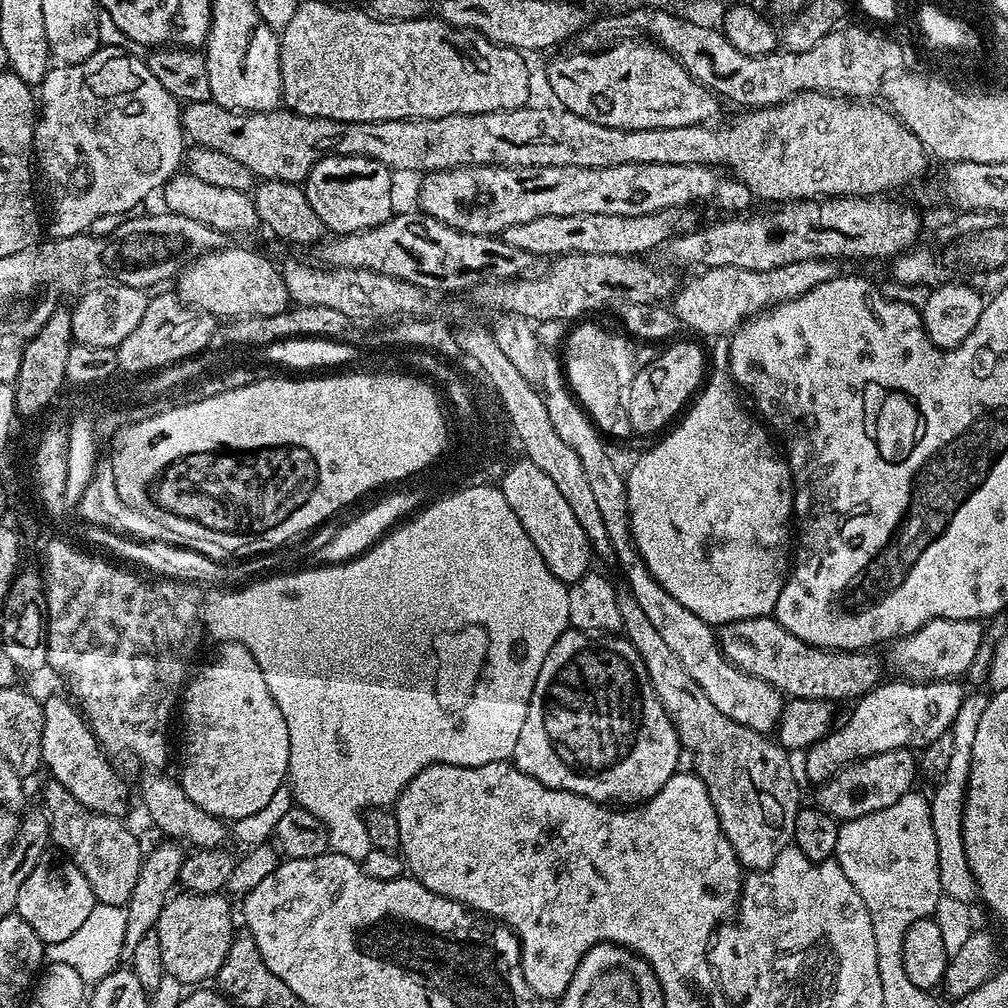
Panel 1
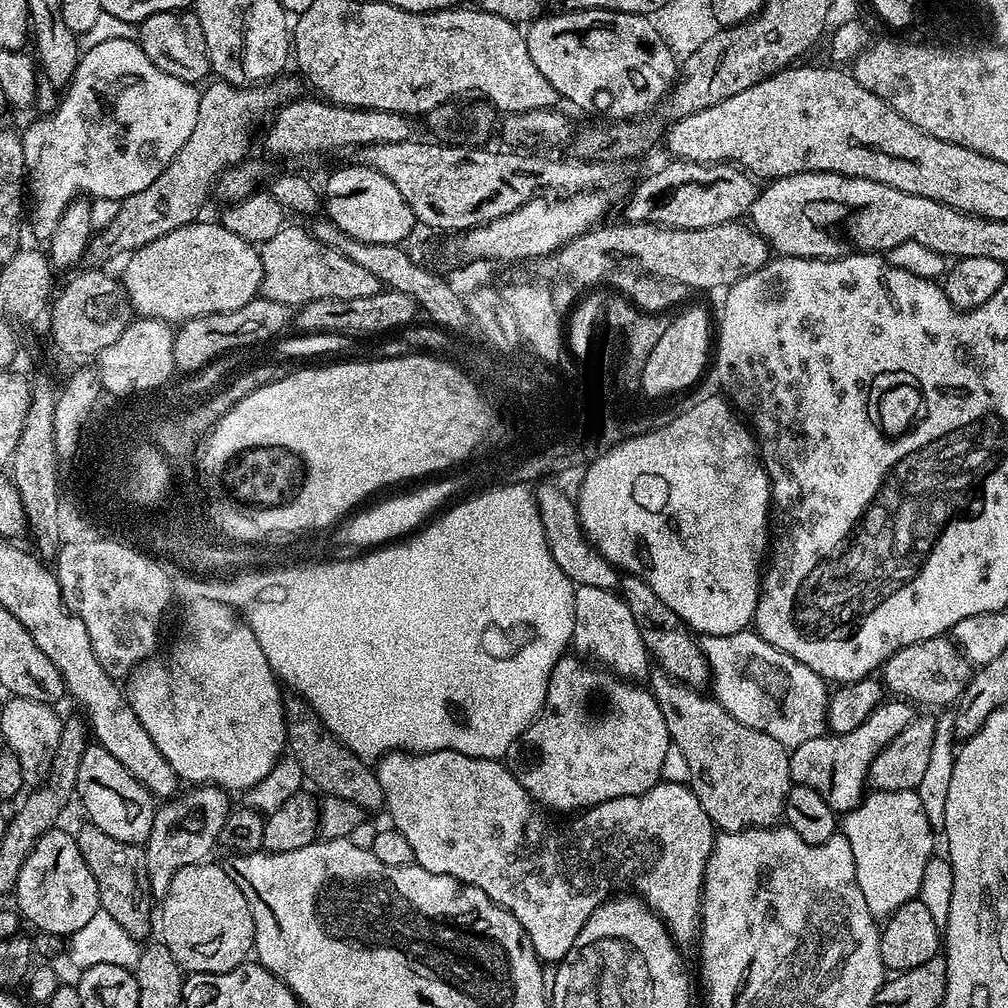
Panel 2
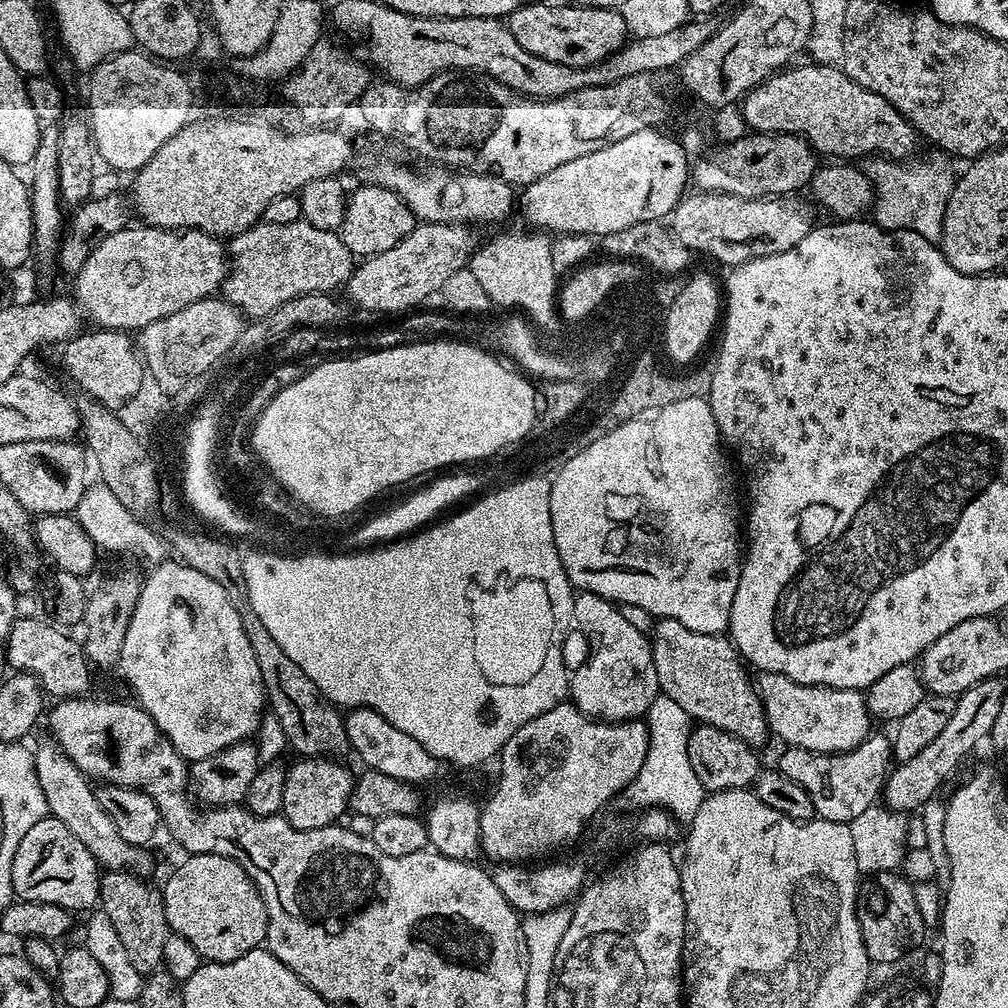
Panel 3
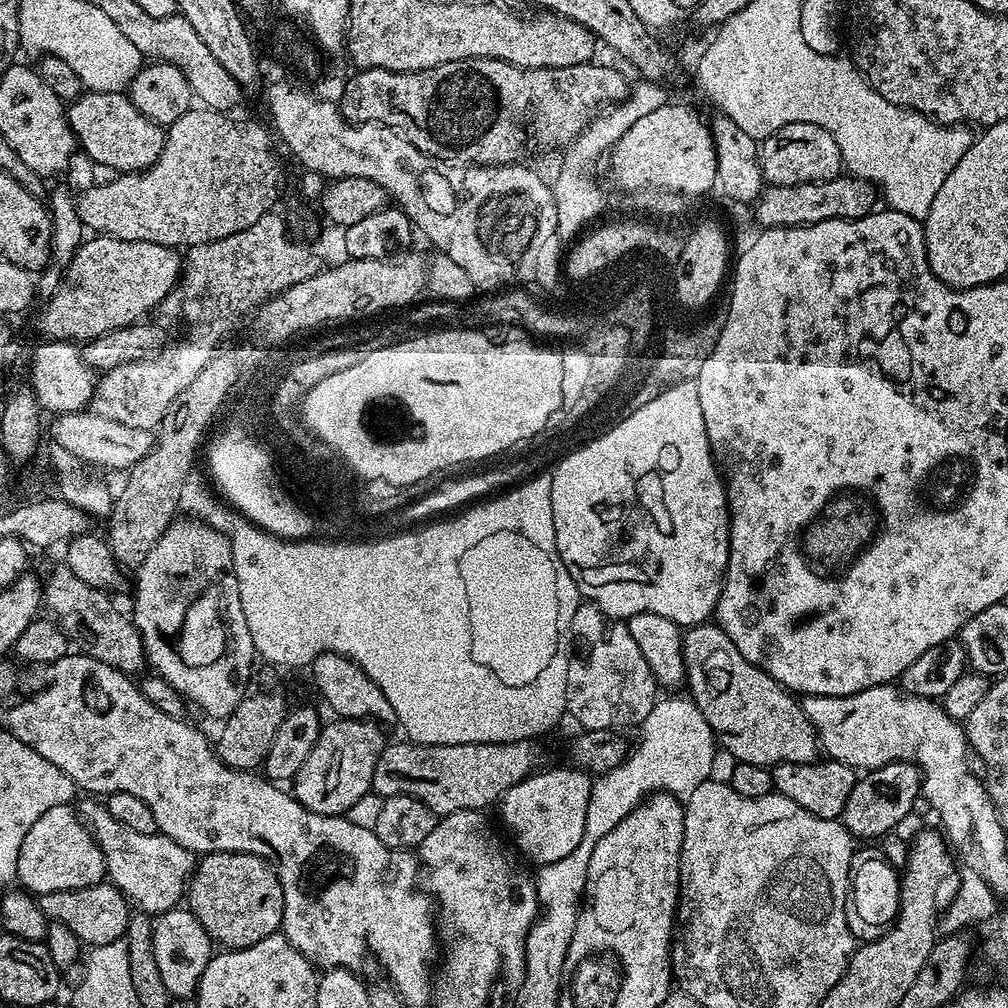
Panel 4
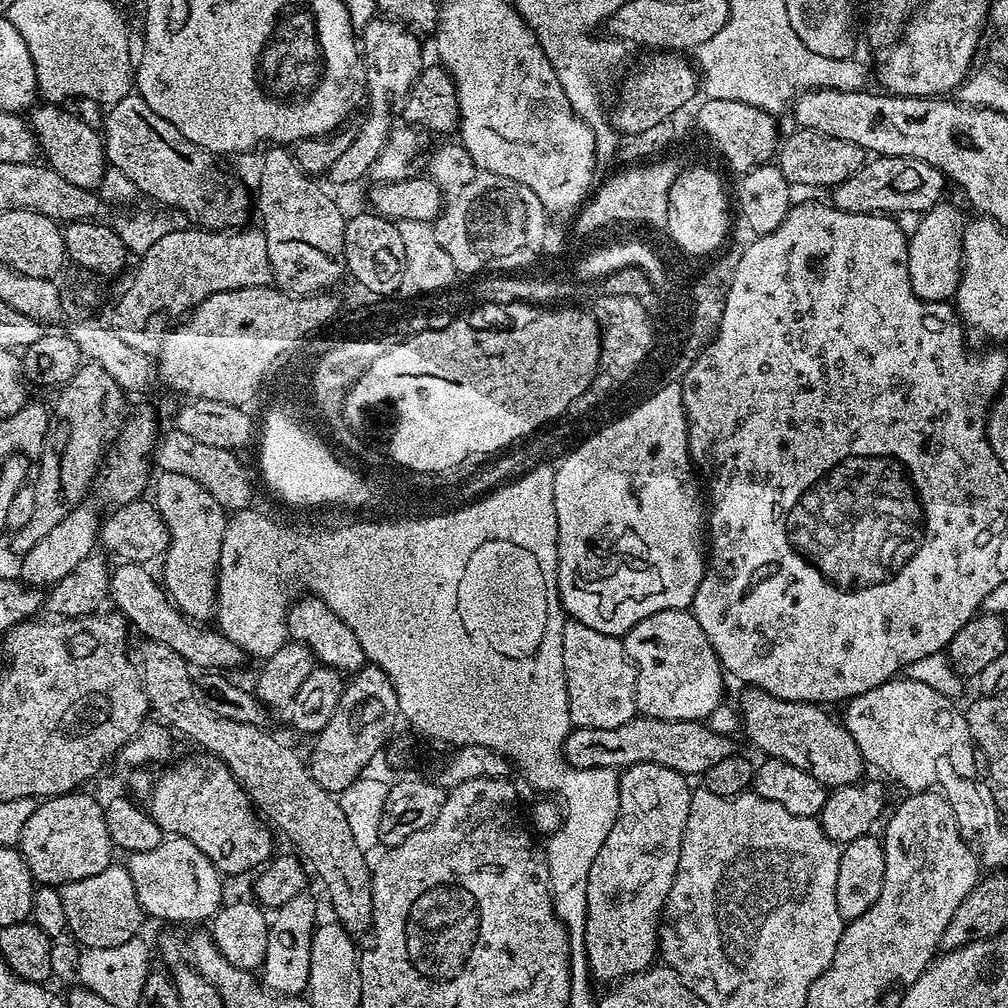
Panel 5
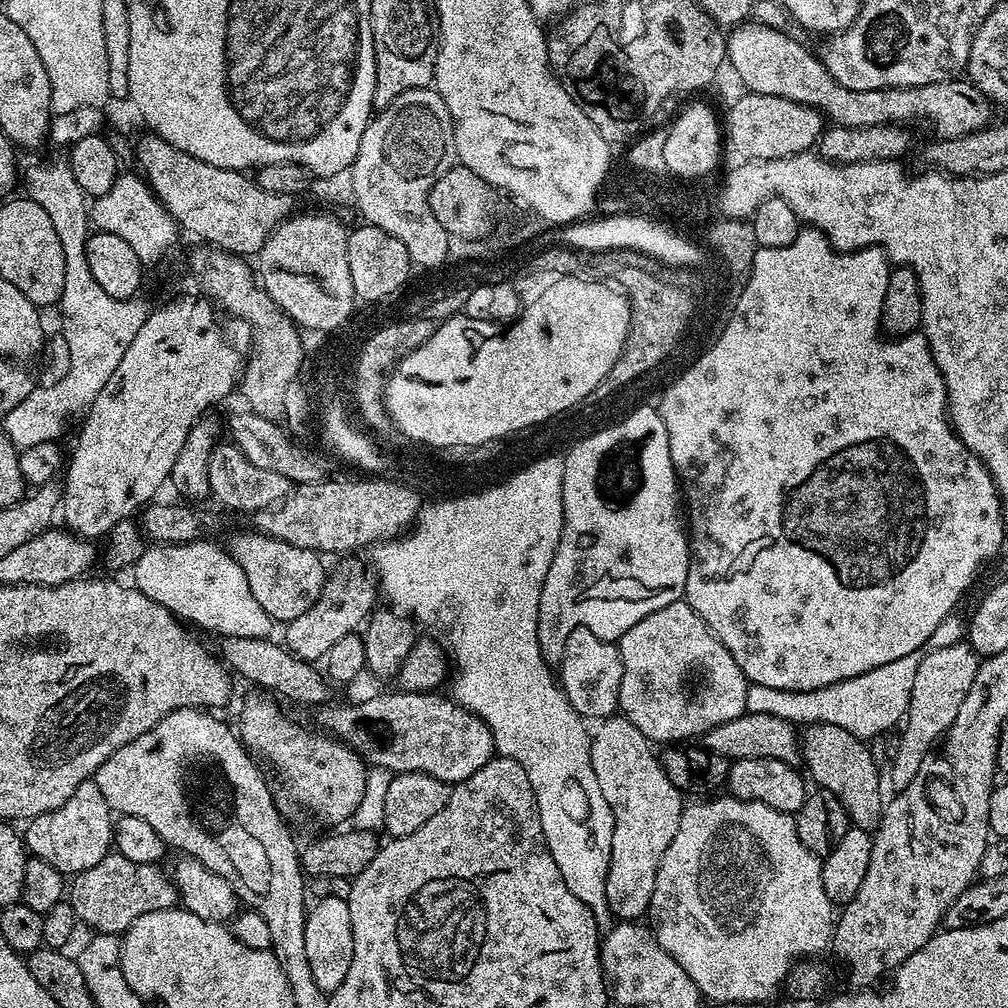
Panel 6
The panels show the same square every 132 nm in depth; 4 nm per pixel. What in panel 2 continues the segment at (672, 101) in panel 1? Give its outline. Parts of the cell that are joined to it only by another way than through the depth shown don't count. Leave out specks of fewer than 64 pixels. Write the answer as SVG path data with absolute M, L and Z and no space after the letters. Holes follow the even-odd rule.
M593 8L563 11L557 16L544 14L529 23L524 38L538 74L554 86L557 97L564 99L565 96L574 107L584 112L597 112L600 116L608 116L604 118L609 121L619 122L644 118L660 99L661 103L671 93L678 79L678 61L649 17Z

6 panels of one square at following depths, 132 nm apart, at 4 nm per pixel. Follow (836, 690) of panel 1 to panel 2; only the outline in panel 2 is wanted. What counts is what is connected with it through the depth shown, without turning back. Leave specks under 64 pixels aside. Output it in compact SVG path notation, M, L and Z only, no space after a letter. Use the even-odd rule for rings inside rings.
M947 635L919 640L898 650L882 666L882 683L893 697L920 704L952 706L959 701L969 680L972 679L973 665L964 653L956 647Z

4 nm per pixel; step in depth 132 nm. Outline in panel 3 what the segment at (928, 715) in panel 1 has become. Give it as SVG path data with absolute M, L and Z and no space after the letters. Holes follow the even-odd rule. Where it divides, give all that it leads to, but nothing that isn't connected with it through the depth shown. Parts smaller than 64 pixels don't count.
M868 735L849 752L811 752L805 748L785 747L778 771L798 782L798 786L810 794L810 802L814 802L819 819L851 825L862 810L873 807L881 799L884 781L894 760L891 739L887 735L876 735Z

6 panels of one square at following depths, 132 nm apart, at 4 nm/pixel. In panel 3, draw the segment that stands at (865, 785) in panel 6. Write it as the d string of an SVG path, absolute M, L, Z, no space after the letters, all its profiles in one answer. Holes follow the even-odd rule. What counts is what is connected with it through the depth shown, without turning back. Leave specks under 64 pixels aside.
M657 619L650 643L661 693L674 698L693 721L726 730L726 734L734 734L734 738L753 746L770 740L757 685L753 677L748 677L749 669L727 635L698 634L677 620Z

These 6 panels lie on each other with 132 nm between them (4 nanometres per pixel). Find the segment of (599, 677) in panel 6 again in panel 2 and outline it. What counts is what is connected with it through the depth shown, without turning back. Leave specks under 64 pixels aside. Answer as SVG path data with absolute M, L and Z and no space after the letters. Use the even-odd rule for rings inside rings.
M598 586L576 588L571 647L581 657L607 668L625 680L640 682L644 675L644 679L649 675L650 657L642 642L642 634L638 634L638 622L634 622L634 614L630 614L630 606L624 597L616 592L602 590Z

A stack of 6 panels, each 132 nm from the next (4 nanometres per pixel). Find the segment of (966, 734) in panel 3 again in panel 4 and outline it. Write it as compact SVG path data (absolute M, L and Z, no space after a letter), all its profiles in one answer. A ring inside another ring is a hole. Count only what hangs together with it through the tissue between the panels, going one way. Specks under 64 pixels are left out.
M891 760L886 766L865 771L846 798L842 823L853 837L872 842L875 836L884 836L896 828L912 812L912 807L922 796L922 777L915 763L907 760Z

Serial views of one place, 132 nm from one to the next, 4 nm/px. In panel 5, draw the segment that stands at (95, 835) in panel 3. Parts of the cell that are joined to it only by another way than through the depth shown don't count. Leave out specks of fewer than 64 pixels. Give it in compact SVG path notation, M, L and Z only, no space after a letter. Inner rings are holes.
M169 835L154 850L131 853L126 867L130 878L134 878L138 902L151 919L153 916L156 920L169 920L172 926L194 924L198 920L208 922L225 903L222 873L184 836Z

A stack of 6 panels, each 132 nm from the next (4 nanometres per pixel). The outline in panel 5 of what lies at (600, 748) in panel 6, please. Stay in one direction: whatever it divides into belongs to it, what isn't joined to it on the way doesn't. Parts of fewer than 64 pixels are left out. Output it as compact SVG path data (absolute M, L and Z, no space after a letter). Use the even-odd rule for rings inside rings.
M632 764L629 768L619 773L620 777L620 813L610 830L606 834L606 842L602 842L602 850L598 850L598 858L594 858L594 866L590 866L590 874L586 882L586 930L584 931L584 955L588 958L588 971L593 981L608 980L607 982L619 982L625 976L632 976L636 972L644 972L653 967L658 956L658 937L660 935L660 922L664 914L664 903L668 900L670 886L674 882L674 874L678 870L678 858L682 838L686 830L686 818L690 814L690 802L693 789L688 788L689 781L684 773L675 772L666 766L657 764Z

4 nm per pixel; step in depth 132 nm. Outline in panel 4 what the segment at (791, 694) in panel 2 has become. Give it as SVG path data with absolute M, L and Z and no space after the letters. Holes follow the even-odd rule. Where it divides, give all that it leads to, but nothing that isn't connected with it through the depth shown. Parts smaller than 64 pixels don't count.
M895 683L879 684L849 696L804 696L802 703L806 718L814 726L816 739L820 742L823 755L827 759L849 764L857 770L881 768L891 760L915 761L914 746L916 742L924 740L924 734L928 736L926 742L922 742L922 746L926 750L942 752L940 756L962 756L960 750L970 750L968 737L964 734L961 721L950 718L950 714L946 714L944 707L936 700L928 700L925 696L914 696L911 692L901 690Z

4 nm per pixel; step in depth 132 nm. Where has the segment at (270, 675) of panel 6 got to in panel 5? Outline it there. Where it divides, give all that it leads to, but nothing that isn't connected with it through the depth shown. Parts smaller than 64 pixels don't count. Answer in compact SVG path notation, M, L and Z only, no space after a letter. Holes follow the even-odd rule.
M127 562L117 563L112 568L111 603L116 603L113 604L115 611L119 612L135 631L137 628L149 641L170 646L174 654L182 654L187 664L196 670L229 670L228 668L238 667L246 659L244 649L230 642L230 638L225 636L219 627L209 626L185 616L172 603L163 583L157 577L155 580L148 570L145 565Z

